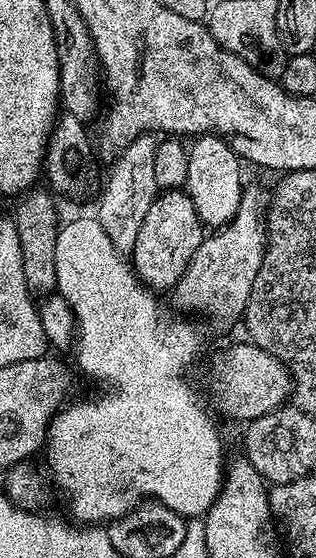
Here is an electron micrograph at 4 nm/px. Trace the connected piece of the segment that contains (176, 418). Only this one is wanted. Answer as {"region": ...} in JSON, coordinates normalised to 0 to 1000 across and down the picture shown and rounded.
{"region":[[[304,387],[244,389],[234,396],[212,398],[209,403],[203,398],[184,409],[174,435],[174,493],[180,495],[177,523],[190,525],[199,536],[222,545],[241,575],[244,654],[288,681],[310,683],[332,695],[310,711],[282,711],[272,719],[244,719],[234,726],[218,722],[184,733],[168,746],[168,756],[155,760],[155,778],[142,781],[136,799],[142,833],[155,839],[171,866],[206,882],[206,891],[218,896],[218,919],[234,927],[222,928],[244,937],[342,937],[370,927],[386,927],[396,919],[418,919],[462,894],[500,898],[503,903],[528,907],[579,928],[633,928],[671,909],[693,887],[699,864],[712,858],[718,817],[712,819],[709,808],[699,806],[699,776],[687,771],[671,744],[649,735],[649,726],[636,720],[620,694],[598,690],[595,679],[582,676],[582,668],[608,658],[611,645],[620,643],[623,631],[636,625],[636,604],[623,599],[620,586],[604,577],[582,575],[582,572],[598,573],[582,566],[573,566],[576,570],[544,568],[541,563],[509,556],[509,547],[497,541],[500,527],[434,498],[434,487],[402,466],[399,455],[377,452],[364,435],[351,435],[339,414],[326,414]]]}

